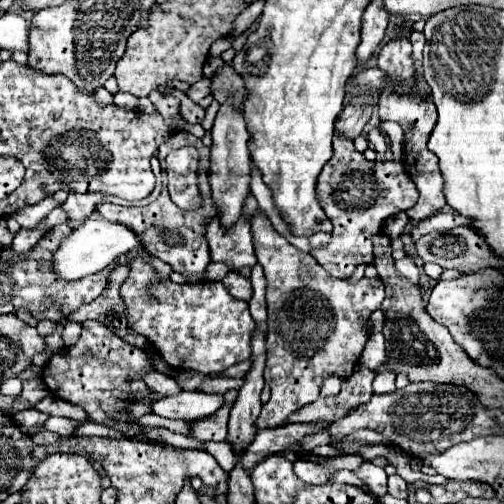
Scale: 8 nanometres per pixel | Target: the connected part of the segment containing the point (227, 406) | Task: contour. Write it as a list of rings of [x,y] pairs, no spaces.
[[[228,390],[228,392],[224,394],[222,410],[218,410],[218,412],[212,414],[210,418],[204,418],[204,420],[200,420],[200,422],[194,422],[194,424],[190,426],[190,436],[194,436],[196,440],[202,440],[202,442],[206,442],[206,440],[215,442],[226,440],[229,413],[237,394],[237,390]]]

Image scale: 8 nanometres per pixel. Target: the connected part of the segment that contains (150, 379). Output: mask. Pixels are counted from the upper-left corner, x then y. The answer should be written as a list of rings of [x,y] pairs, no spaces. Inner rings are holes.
[[[158,372],[144,374],[142,380],[150,386],[152,392],[158,392],[158,394],[178,394],[182,390],[180,384],[174,378],[164,376],[164,374],[158,374]]]

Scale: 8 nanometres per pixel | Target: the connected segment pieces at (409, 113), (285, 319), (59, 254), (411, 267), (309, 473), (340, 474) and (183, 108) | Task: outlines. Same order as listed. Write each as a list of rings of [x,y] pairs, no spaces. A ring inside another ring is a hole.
[[[392,88],[384,90],[380,94],[380,102],[378,102],[378,114],[380,114],[380,120],[392,120],[392,122],[398,122],[404,130],[404,168],[406,172],[410,174],[410,178],[414,180],[418,192],[420,192],[420,198],[416,202],[414,208],[410,208],[406,214],[420,222],[428,216],[434,216],[436,212],[440,212],[444,206],[446,206],[446,198],[444,198],[444,178],[442,178],[442,172],[438,168],[438,158],[428,152],[426,144],[428,144],[428,136],[436,124],[436,106],[432,100],[412,100],[412,98],[406,98],[406,96],[400,96],[396,94]]]
[[[262,210],[250,216],[250,224],[256,258],[264,268],[268,282],[268,360],[264,380],[272,388],[272,396],[262,406],[256,420],[256,428],[264,430],[284,426],[292,412],[314,402],[326,374],[348,378],[354,372],[368,340],[366,322],[384,300],[384,284],[368,278],[350,284],[326,274],[310,254],[300,252],[282,234],[278,234]]]
[[[94,212],[82,226],[74,228],[74,232],[60,242],[60,248],[54,252],[54,270],[64,280],[80,280],[84,276],[96,274],[110,266],[118,256],[142,250],[142,240],[134,230],[120,222],[104,220],[98,212]]]
[[[406,256],[406,258],[402,258],[402,260],[396,260],[396,270],[398,270],[404,278],[410,278],[412,284],[418,284],[420,268],[418,268],[418,264],[416,264],[410,256]]]
[[[304,460],[294,462],[294,472],[308,484],[324,484],[330,478],[330,470],[324,470],[322,466]]]
[[[338,470],[331,477],[333,483],[343,483],[343,484],[352,484],[370,492],[368,486],[366,486],[360,479],[354,476],[354,473],[349,470]]]
[[[176,88],[171,89],[170,92],[178,92],[178,98],[180,98],[180,112],[186,121],[192,124],[202,122],[205,116],[205,109],[192,102],[185,93]]]

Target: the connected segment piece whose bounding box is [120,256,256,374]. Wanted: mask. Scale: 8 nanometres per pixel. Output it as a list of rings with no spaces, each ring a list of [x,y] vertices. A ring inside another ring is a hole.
[[[134,256],[128,264],[130,276],[120,290],[126,302],[128,326],[144,334],[170,366],[210,374],[250,358],[250,330],[254,330],[256,322],[250,316],[248,302],[230,296],[220,282],[158,282],[154,268],[144,262],[144,256]],[[146,286],[152,286],[152,294],[156,296],[156,300],[136,302],[136,296],[146,296]]]

